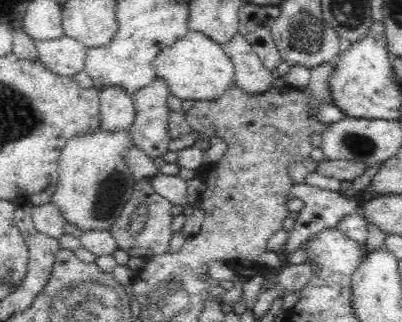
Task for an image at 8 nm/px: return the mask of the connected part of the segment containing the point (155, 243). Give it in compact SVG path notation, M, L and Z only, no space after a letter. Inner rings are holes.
M140 181L135 186L135 191L133 197L126 203L124 210L121 212L120 217L112 224L110 232L116 242L118 242L118 247L126 249L133 257L140 257L147 259L152 256L160 256L167 252L167 247L169 244L169 239L172 230L172 203L169 203L164 197L157 195L154 192L150 183L146 181ZM144 206L147 213L147 220L137 234L132 234L130 230L130 221L132 221L132 215L141 207Z

